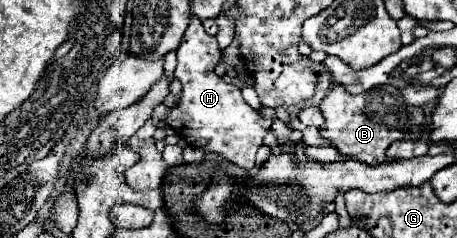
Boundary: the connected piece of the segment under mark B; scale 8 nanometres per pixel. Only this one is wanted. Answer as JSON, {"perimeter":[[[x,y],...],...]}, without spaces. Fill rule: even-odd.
{"perimeter":[[[336,84],[320,104],[326,122],[320,126],[320,136],[334,142],[334,146],[346,154],[362,160],[370,166],[384,162],[386,150],[394,140],[414,140],[422,132],[422,108],[408,106],[394,86],[380,86],[364,94],[350,94],[344,86]]]}

